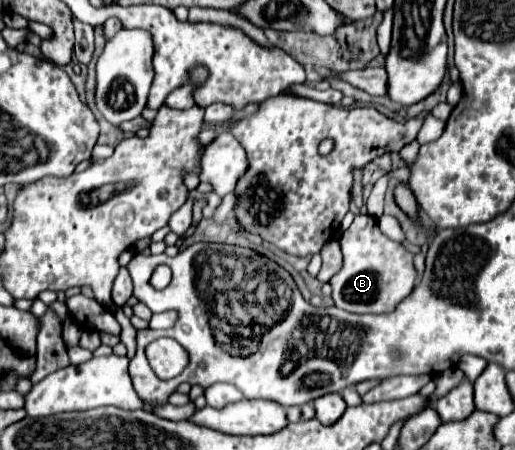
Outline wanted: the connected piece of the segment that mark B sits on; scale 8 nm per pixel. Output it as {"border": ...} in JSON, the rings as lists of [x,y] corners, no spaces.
{"border":[[[357,214],[353,224],[341,234],[343,268],[329,284],[333,286],[333,300],[337,308],[355,314],[389,314],[415,288],[413,254],[401,244],[381,234],[377,220],[369,214]]]}

